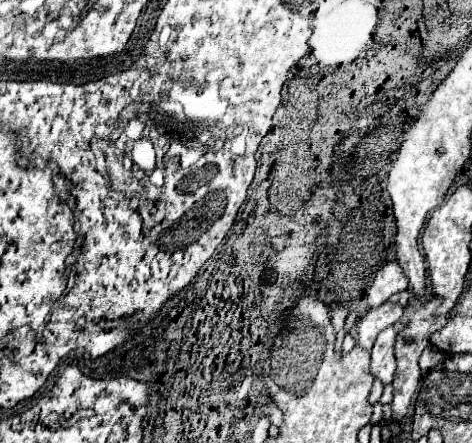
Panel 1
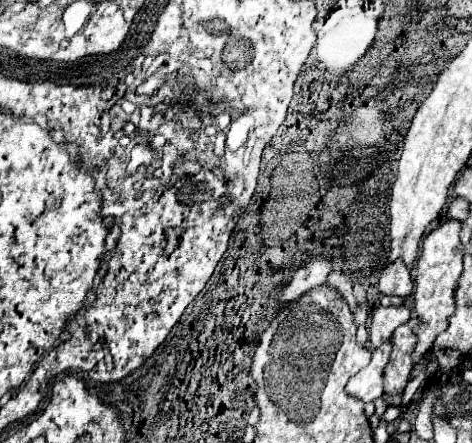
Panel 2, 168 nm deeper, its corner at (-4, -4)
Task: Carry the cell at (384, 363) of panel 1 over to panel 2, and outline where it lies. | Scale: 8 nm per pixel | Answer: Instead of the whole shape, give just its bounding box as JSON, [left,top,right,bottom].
[346,343,392,403]

